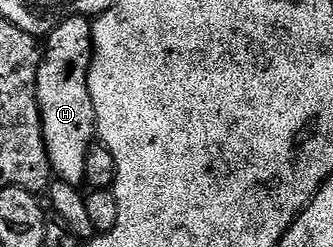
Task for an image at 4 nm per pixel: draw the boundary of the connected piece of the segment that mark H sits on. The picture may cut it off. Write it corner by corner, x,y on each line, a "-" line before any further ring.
67,16
53,32
48,33
42,44
36,79
36,97
52,175
77,186
84,184
86,154
97,139
94,102
88,85
88,71
92,65
92,26
93,21
87,16

